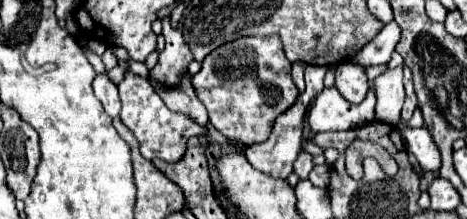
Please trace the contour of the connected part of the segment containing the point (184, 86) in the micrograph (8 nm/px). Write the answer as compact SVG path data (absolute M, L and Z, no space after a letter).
M186 74L182 78L182 82L176 88L172 88L172 90L162 90L162 86L158 82L154 82L154 80L150 80L150 84L156 88L156 92L160 94L160 98L164 100L164 104L172 112L184 114L184 116L192 118L196 124L206 126L208 114L206 114L204 104L196 98L196 92L194 92L194 88L190 84L190 74Z

